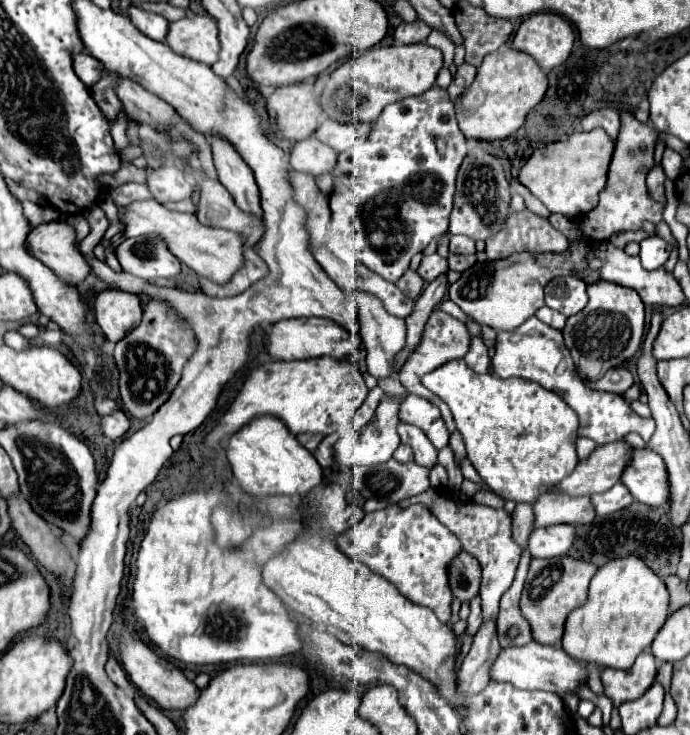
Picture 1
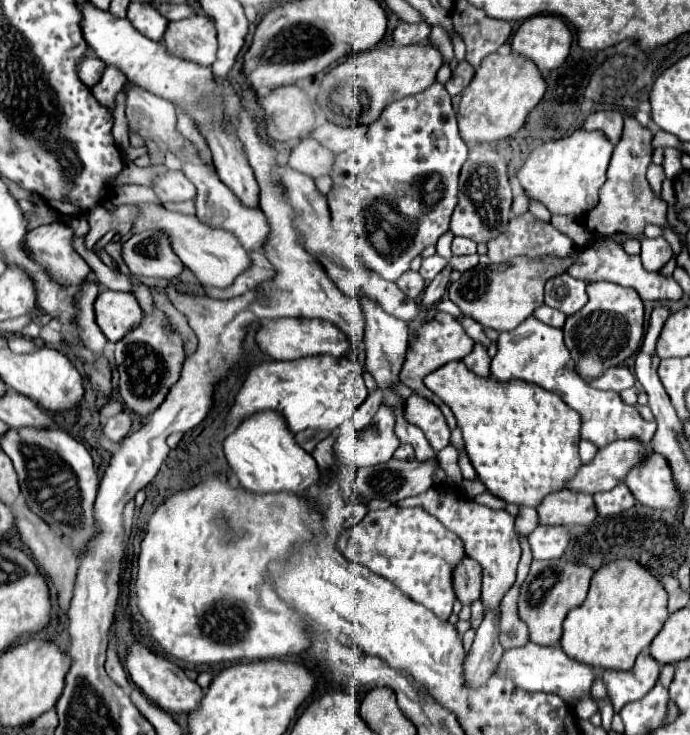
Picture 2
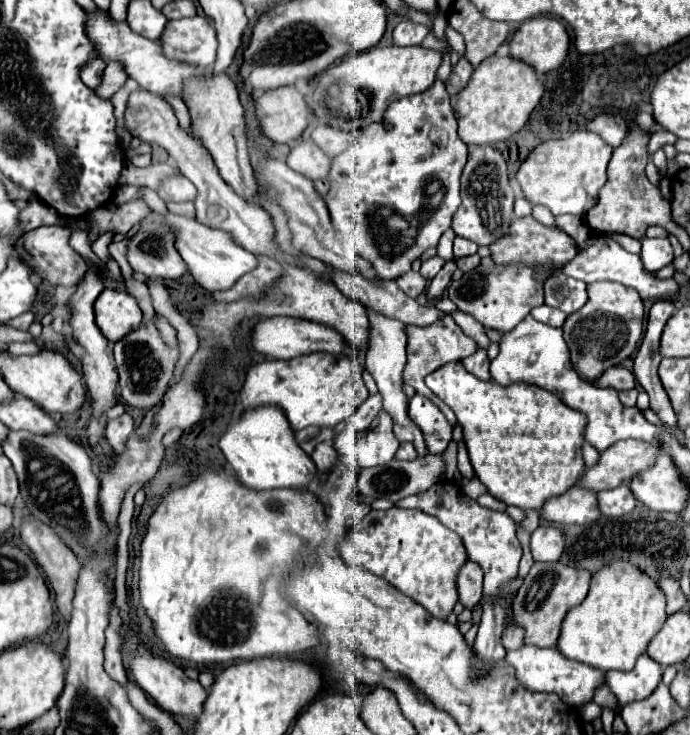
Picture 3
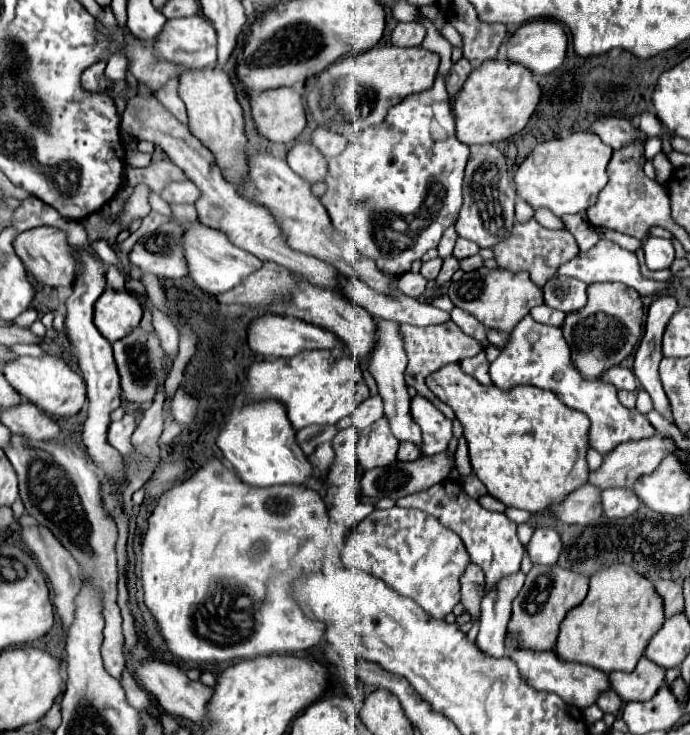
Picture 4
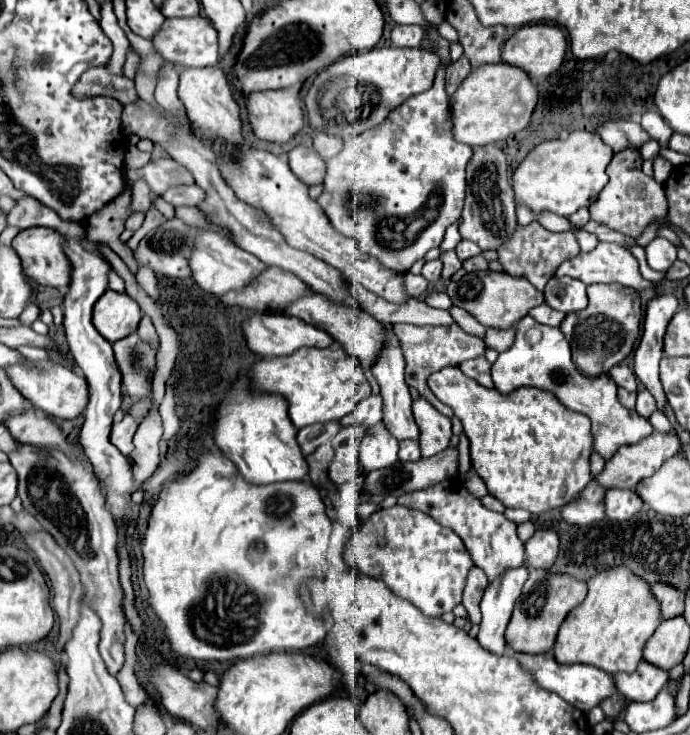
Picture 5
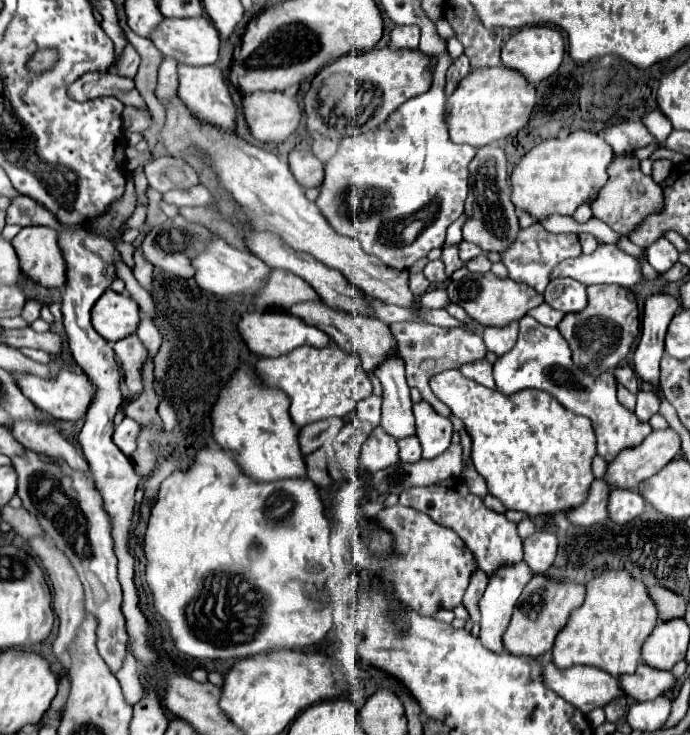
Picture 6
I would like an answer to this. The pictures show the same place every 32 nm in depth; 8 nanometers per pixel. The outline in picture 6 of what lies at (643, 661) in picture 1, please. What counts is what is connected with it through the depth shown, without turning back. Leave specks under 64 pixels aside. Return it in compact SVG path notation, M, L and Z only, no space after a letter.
M640 664L634 674L622 674L618 676L618 684L622 692L638 702L652 700L664 692L668 692L674 686L674 676L664 670L654 670L648 664Z

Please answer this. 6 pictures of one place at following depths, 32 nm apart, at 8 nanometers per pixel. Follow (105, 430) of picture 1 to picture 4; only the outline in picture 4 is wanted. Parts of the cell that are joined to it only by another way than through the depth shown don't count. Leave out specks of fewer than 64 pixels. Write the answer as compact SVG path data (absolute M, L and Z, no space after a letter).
M124 414L124 418L118 420L118 422L110 422L110 426L108 426L108 444L114 446L122 456L128 454L128 450L132 448L130 446L130 436L132 436L134 428L136 428L136 420L130 414Z

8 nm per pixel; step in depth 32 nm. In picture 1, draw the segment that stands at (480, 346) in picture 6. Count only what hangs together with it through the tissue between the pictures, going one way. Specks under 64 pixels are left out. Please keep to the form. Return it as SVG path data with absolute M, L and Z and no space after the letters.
M436 308L436 310L430 314L430 318L428 318L424 328L420 342L420 350L416 350L416 354L412 354L412 358L408 360L408 366L404 368L404 374L400 374L400 382L402 382L402 386L408 390L408 394L422 396L422 398L426 398L428 402L432 402L436 408L440 408L442 420L444 420L448 432L454 432L454 430L456 430L454 420L452 420L452 414L450 414L448 406L446 406L440 398L434 398L434 394L432 394L430 390L426 390L426 388L420 384L420 376L424 376L426 372L432 372L434 368L442 366L442 364L448 362L448 360L464 358L464 354L468 352L468 336L470 336L470 334L468 334L468 330L466 330L464 324L460 324L458 320L454 320L452 316L448 316L446 312L442 312L442 310Z

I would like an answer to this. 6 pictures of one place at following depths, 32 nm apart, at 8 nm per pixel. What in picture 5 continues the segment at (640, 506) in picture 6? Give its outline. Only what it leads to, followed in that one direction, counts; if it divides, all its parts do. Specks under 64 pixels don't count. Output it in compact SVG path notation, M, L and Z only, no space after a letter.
M610 488L606 490L604 496L604 506L606 506L606 516L610 520L628 520L634 514L640 512L642 500L634 490L620 490L620 488Z

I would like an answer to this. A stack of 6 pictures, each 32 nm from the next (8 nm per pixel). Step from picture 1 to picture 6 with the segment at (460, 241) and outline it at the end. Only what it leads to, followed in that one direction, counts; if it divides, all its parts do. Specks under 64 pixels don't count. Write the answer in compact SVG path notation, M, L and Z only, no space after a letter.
M462 240L462 242L460 242L458 252L460 252L460 260L462 260L462 262L468 262L468 260L472 260L472 258L476 258L476 256L480 256L480 254L482 254L482 250L480 250L476 244L466 242L466 240Z

